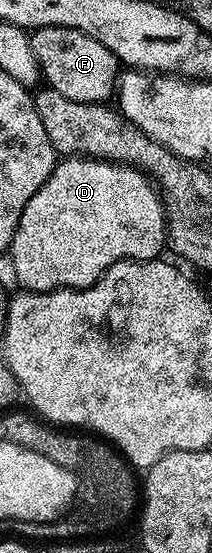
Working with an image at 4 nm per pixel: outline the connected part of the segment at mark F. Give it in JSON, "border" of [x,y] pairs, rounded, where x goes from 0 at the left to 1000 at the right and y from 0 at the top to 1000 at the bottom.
{"border":[[[255,45],[193,49],[146,60],[156,99],[175,99],[175,114],[193,139],[250,165],[288,165],[307,179],[344,179],[344,186],[458,190],[528,181],[552,161],[571,130],[571,114],[458,71],[401,63],[358,52]]]}

